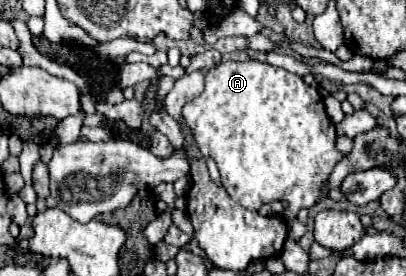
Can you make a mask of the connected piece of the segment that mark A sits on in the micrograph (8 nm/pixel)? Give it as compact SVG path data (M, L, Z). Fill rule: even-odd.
M226 61L210 69L206 73L206 89L184 105L182 117L192 129L202 155L216 161L222 187L250 211L258 211L264 203L286 201L286 219L294 219L298 209L308 209L318 203L322 185L328 181L340 157L344 157L336 149L336 127L324 111L320 91L296 73L260 61Z

